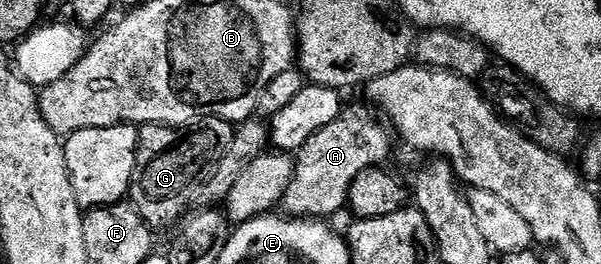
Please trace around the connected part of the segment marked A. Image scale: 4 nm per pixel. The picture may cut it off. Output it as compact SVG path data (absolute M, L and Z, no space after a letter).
M346 104L336 119L327 123L327 127L315 131L315 135L311 135L311 139L307 139L307 143L303 143L303 147L297 150L295 171L291 175L291 183L288 184L287 191L283 195L280 208L294 219L328 219L331 215L335 215L335 211L346 208L351 183L355 183L359 171L385 163L389 152L393 149L392 140L394 141L394 138L386 122L368 104Z

